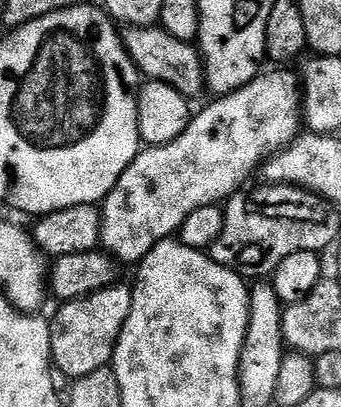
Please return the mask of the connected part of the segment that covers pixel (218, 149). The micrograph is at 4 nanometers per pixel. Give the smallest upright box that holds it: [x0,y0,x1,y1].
[99,74,301,265]

